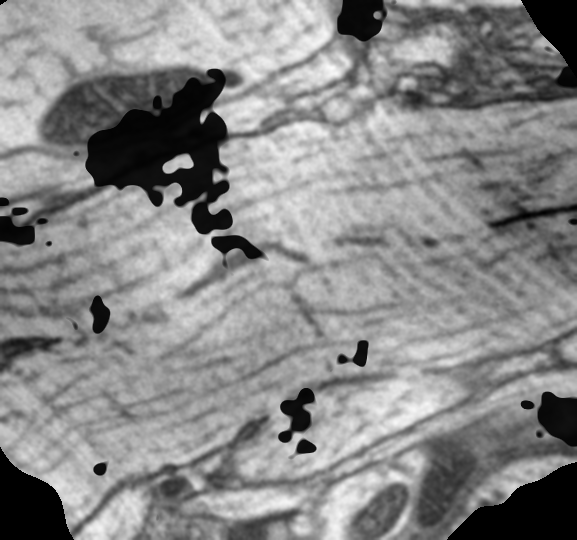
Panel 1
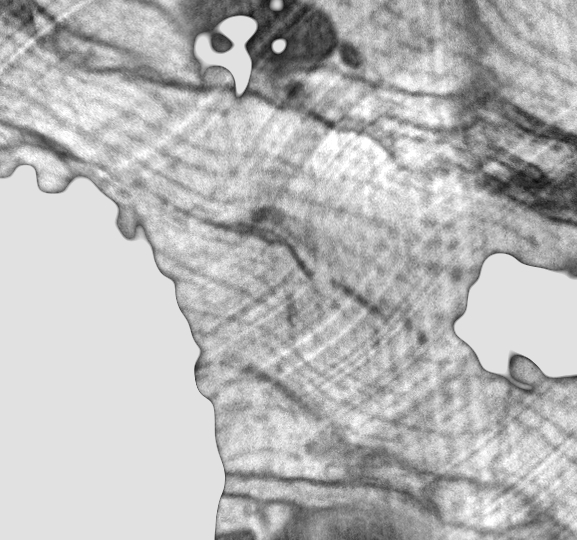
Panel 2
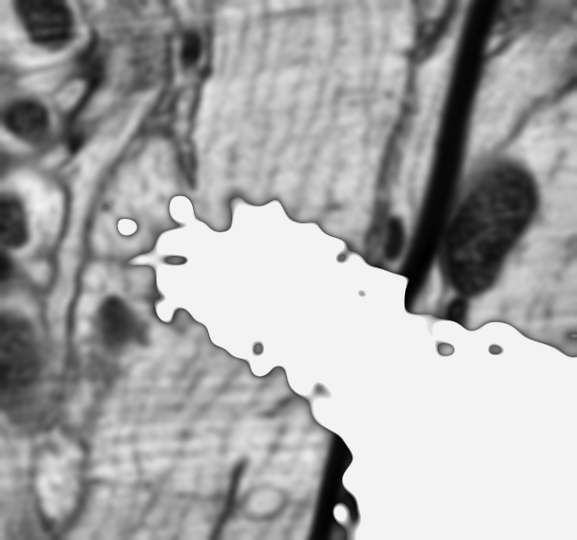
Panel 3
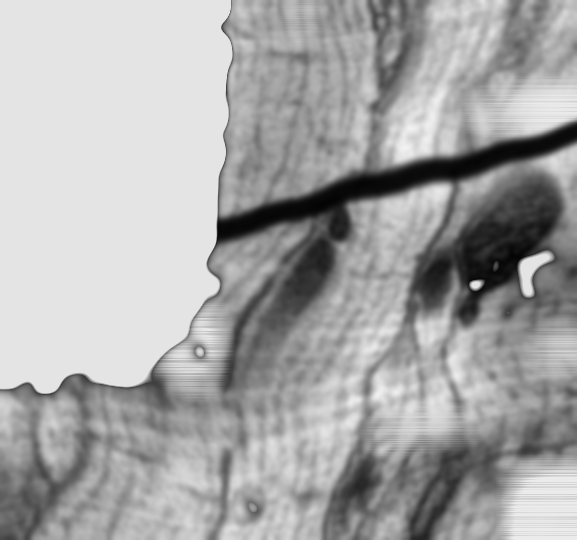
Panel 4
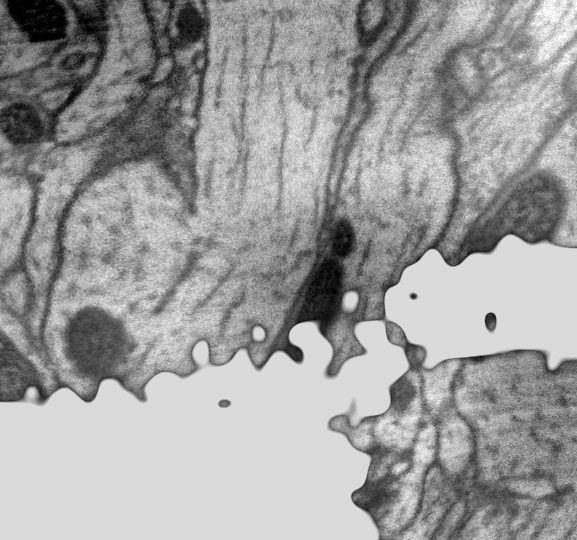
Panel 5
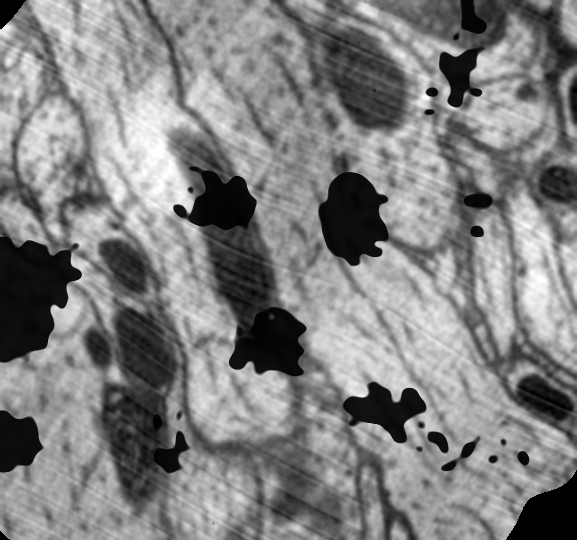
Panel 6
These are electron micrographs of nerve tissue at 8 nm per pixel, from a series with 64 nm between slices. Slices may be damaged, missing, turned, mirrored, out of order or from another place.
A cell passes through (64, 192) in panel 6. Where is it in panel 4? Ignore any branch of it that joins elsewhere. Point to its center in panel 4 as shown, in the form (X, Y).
(372, 486)

